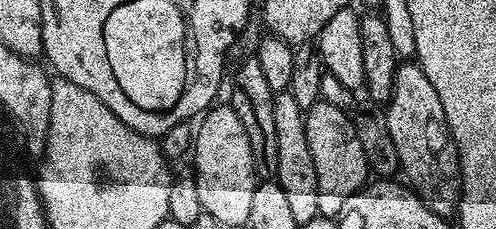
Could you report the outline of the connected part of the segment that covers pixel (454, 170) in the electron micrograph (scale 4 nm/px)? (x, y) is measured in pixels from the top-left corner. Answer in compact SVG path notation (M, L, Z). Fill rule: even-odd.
M403 63L396 68L395 90L391 93L389 108L391 110L385 113L386 120L391 123L396 121L396 125L390 126L391 138L402 172L407 172L406 180L413 186L414 192L419 195L432 193L435 197L443 197L447 189L458 190L463 184L463 164L459 161L459 146L447 126L441 99L437 99L437 91L433 91L429 79L418 64Z

